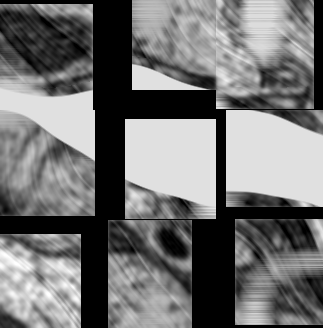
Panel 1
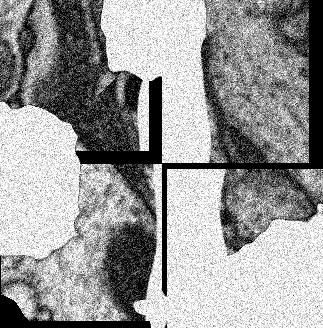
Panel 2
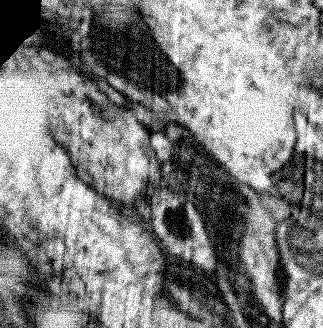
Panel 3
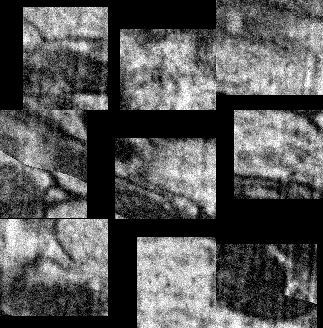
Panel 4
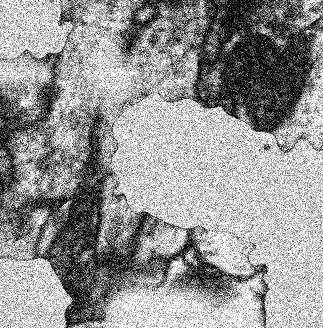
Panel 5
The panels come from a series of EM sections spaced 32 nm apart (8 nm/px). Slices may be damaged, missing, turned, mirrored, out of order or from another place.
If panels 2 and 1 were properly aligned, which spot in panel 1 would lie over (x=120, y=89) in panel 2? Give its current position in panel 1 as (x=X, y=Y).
(x=184, y=236)

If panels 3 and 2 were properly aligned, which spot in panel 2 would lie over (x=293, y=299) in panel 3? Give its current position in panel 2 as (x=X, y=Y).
(x=20, y=13)

